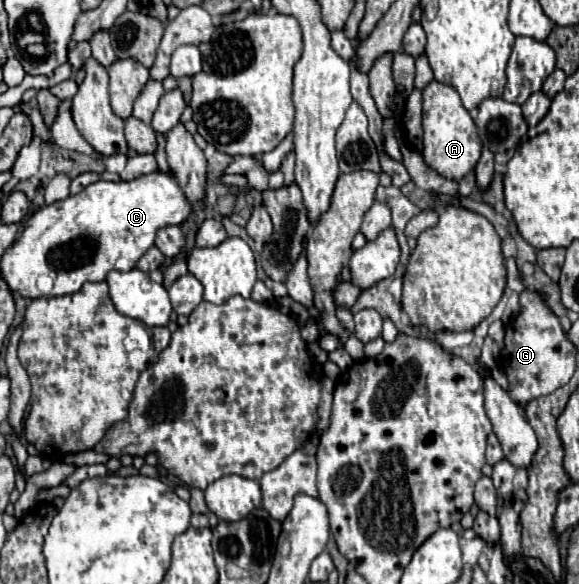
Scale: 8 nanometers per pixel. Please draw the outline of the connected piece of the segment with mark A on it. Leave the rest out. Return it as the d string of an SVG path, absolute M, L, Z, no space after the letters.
M431 81L423 91L423 161L437 171L441 177L451 181L461 181L471 173L481 155L481 141L477 137L477 127L461 105L459 93L439 81Z

